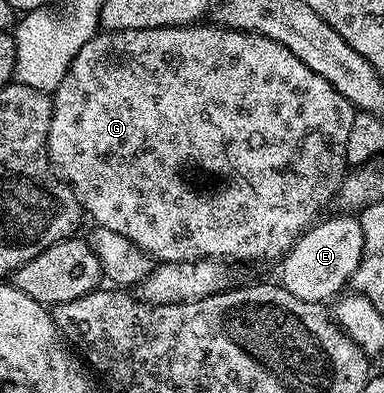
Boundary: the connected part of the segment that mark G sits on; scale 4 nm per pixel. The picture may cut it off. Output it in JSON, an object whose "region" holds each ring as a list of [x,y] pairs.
{"region":[[[186,24],[183,26],[160,26],[159,28],[151,28],[150,30],[115,30],[112,32],[98,33],[97,37],[92,38],[87,44],[83,44],[83,48],[79,48],[79,56],[75,56],[75,60],[71,60],[71,64],[67,68],[67,72],[63,76],[63,80],[57,85],[57,89],[52,91],[53,111],[51,112],[51,124],[47,132],[47,144],[45,145],[45,153],[48,161],[51,163],[52,169],[59,173],[60,181],[79,199],[84,213],[89,214],[98,223],[98,227],[114,230],[131,239],[131,241],[144,250],[146,254],[152,256],[159,262],[192,262],[200,258],[224,258],[230,256],[233,260],[273,260],[280,259],[289,251],[297,240],[298,236],[318,217],[316,216],[319,206],[325,201],[331,202],[336,197],[337,189],[344,178],[348,162],[346,160],[346,144],[347,132],[351,130],[351,122],[356,114],[355,107],[343,97],[339,91],[329,84],[327,80],[319,76],[318,73],[311,72],[311,68],[307,68],[307,64],[303,64],[299,58],[288,50],[283,44],[279,44],[275,40],[265,38],[262,34],[255,34],[243,30],[226,30],[224,26],[216,24],[208,24],[209,26],[201,26],[202,24]]]}

